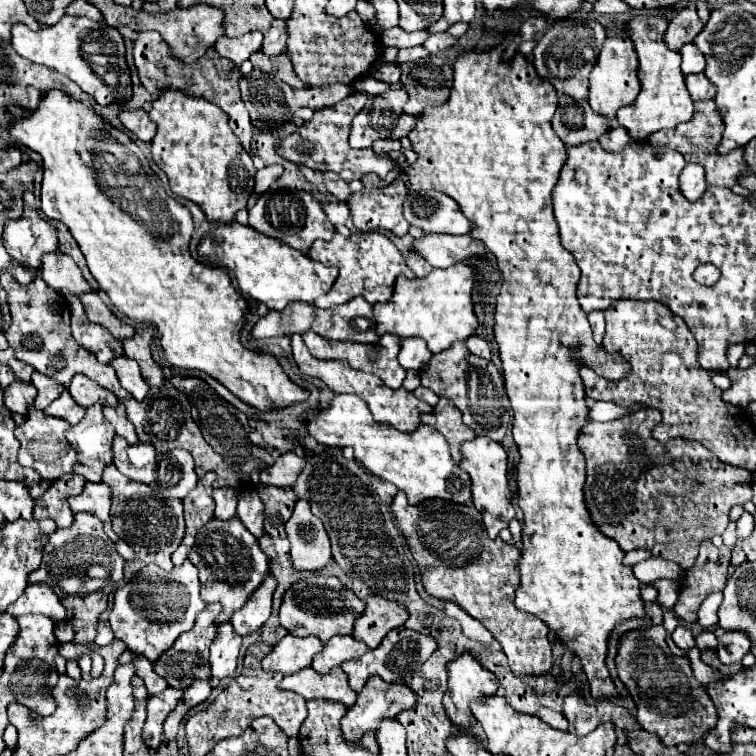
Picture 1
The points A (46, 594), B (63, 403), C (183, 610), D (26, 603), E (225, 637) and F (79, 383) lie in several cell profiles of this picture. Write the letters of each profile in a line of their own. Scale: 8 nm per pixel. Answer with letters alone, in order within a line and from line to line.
A D
B
C
E
F

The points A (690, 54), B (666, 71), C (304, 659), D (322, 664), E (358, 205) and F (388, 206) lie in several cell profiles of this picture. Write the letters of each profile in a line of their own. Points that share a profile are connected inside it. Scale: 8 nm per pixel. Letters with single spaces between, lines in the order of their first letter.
A
B
C
D
E F

